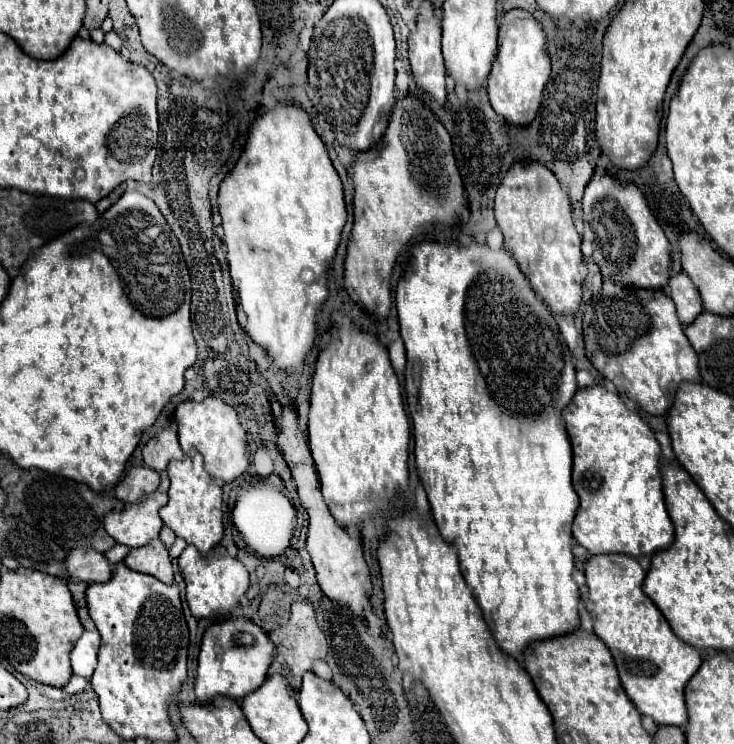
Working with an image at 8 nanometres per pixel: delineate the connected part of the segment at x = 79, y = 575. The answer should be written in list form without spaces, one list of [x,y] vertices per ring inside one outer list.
[[[76,548],[72,550],[68,556],[66,556],[66,570],[70,574],[72,580],[76,582],[108,582],[112,578],[112,564],[106,562],[106,556],[100,554],[98,550],[92,550],[92,548]]]

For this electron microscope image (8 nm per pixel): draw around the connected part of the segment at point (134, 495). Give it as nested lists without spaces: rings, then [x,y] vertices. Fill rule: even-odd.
[[[134,466],[126,472],[126,476],[116,484],[114,494],[122,502],[136,502],[142,496],[154,492],[160,484],[160,474],[148,466]]]

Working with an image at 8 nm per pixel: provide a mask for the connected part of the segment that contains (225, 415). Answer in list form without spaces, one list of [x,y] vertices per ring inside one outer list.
[[[204,398],[202,402],[182,402],[176,412],[174,412],[174,420],[178,424],[178,438],[180,438],[180,446],[184,450],[186,456],[194,456],[194,454],[202,454],[204,458],[204,468],[206,472],[218,482],[218,484],[226,484],[226,482],[234,482],[238,480],[242,474],[248,472],[248,458],[246,458],[246,432],[238,422],[238,414],[232,406],[224,404],[220,398]]]

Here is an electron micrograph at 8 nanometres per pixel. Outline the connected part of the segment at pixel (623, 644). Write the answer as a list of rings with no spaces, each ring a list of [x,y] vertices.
[[[626,554],[592,556],[586,562],[586,610],[594,620],[594,634],[612,652],[622,686],[640,714],[650,716],[658,726],[686,728],[688,708],[684,704],[684,688],[698,672],[702,660],[696,648],[672,632],[662,612],[642,592],[644,578],[646,572],[636,558]]]

